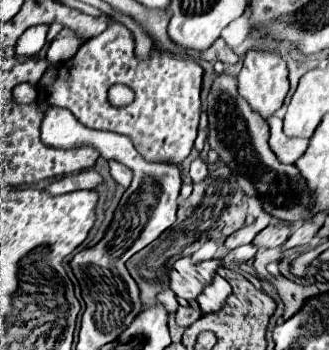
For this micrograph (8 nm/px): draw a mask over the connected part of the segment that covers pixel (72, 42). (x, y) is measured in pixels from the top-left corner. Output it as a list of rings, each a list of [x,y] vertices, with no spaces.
[[[69,35],[69,37],[57,37],[51,45],[49,45],[49,51],[47,51],[47,59],[51,63],[59,63],[59,61],[65,61],[65,59],[71,59],[79,45],[83,41],[77,37],[77,35]]]

